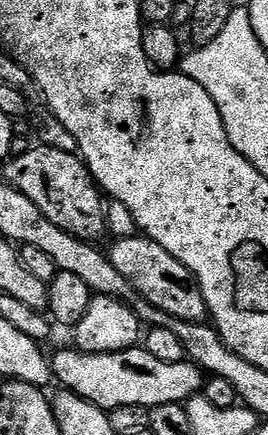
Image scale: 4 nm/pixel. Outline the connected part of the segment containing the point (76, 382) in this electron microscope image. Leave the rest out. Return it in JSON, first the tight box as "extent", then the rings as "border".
{"extent":[50,346,205,410],"border":[[[74,346],[60,350],[50,357],[51,375],[60,380],[66,391],[77,394],[99,408],[110,410],[121,406],[153,409],[166,404],[183,404],[202,393],[205,373],[196,364],[160,362],[142,346],[120,352],[80,352]]]}

